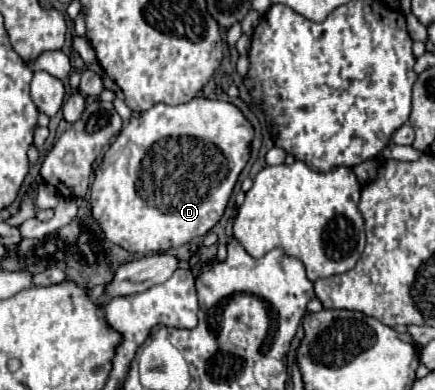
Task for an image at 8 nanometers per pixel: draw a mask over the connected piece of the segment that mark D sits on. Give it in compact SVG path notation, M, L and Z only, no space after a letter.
M194 98L186 104L178 104L178 106L168 106L168 104L154 104L154 108L140 112L140 114L132 114L130 122L120 130L120 134L114 138L114 142L110 144L108 152L104 154L102 164L96 170L96 178L92 184L92 216L94 220L102 226L106 238L130 252L140 252L140 254L150 254L150 252L166 252L170 248L178 248L194 238L204 236L224 214L226 204L230 200L230 194L234 190L234 184L240 176L240 172L244 170L246 162L250 160L250 142L254 138L254 128L248 122L248 118L242 114L242 110L230 102L224 100L210 100L210 98Z

